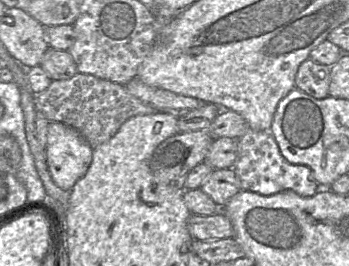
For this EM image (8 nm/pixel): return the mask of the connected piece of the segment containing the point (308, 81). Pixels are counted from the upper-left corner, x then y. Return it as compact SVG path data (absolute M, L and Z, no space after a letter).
M305 60L298 68L295 87L306 94L323 99L329 96L330 66Z

